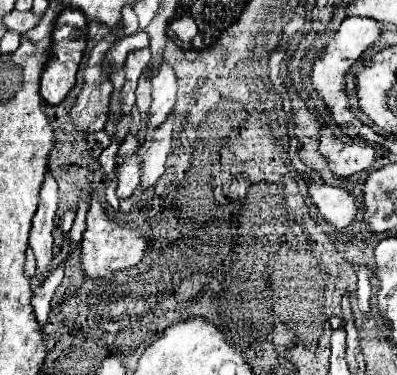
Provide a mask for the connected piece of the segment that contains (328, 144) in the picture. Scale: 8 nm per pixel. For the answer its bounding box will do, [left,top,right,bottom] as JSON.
[320,132,376,178]

